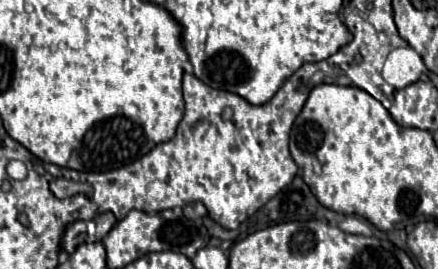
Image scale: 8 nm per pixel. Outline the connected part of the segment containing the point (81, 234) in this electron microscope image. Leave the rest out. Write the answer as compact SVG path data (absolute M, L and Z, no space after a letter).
M73 222L65 228L65 234L63 234L63 250L67 252L73 252L77 248L77 244L83 244L87 238L87 228L85 228L85 222Z

